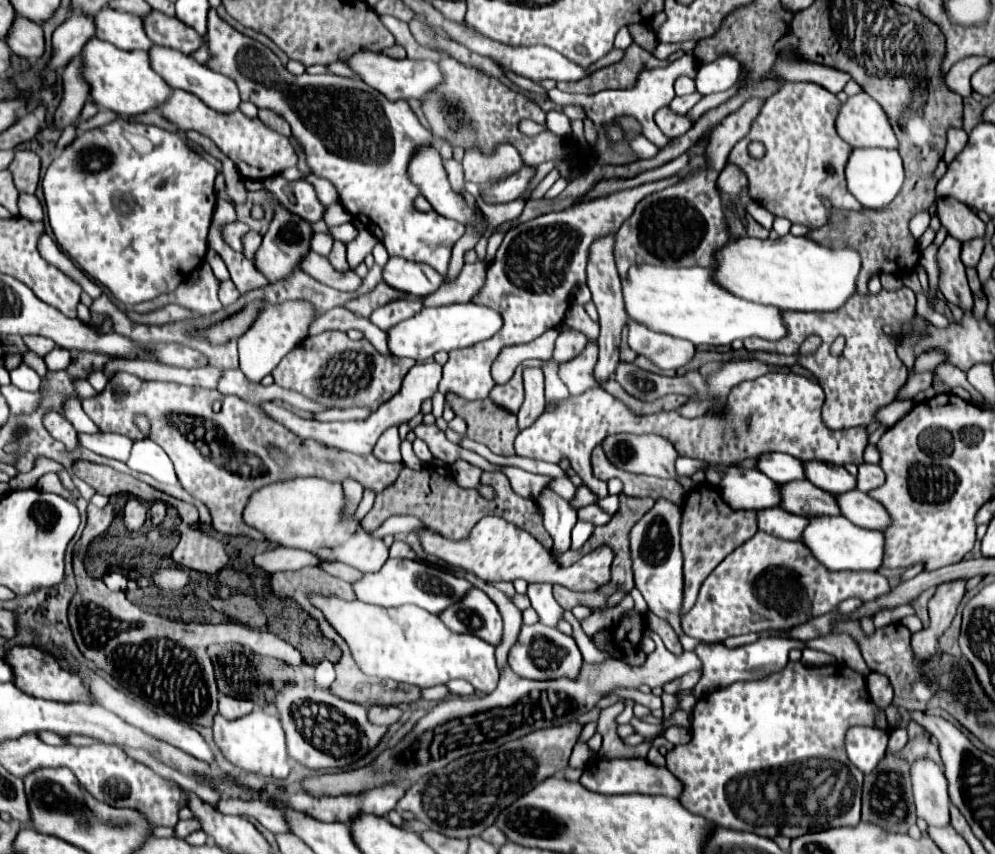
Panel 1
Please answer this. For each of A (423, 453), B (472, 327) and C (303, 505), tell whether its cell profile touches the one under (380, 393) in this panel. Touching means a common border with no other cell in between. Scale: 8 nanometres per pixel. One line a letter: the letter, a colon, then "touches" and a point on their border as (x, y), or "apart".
A: apart
B: touches (401, 357)
C: apart

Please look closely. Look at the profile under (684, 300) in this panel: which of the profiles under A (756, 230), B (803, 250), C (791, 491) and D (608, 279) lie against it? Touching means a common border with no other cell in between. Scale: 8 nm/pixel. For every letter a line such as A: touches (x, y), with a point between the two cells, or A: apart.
A: apart
B: touches (742, 297)
C: apart
D: touches (623, 299)

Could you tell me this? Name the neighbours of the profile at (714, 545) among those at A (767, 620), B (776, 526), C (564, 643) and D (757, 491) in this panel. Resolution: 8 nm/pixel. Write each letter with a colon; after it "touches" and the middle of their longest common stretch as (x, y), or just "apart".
A: touches (717, 566)
B: touches (756, 520)
C: apart
D: touches (730, 505)

